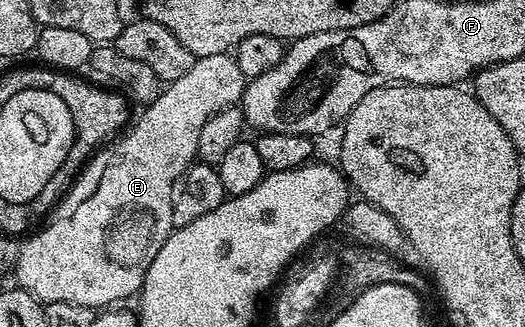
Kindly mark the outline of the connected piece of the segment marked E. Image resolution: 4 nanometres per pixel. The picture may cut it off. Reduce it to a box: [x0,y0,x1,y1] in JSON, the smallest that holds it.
[16,53,246,308]

